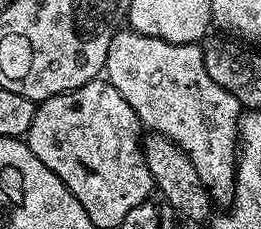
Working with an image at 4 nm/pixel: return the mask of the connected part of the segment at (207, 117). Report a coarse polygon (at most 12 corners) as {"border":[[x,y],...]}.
{"border":[[122,28],[103,70],[214,202],[237,179],[243,106],[200,44]]}

